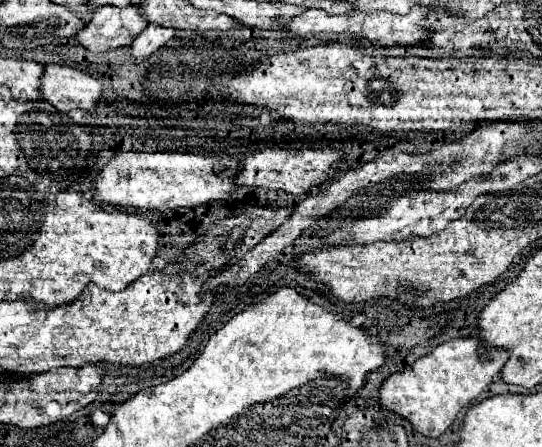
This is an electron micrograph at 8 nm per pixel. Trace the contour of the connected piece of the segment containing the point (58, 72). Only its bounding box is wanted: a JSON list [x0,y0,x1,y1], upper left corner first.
[42,65,102,113]

